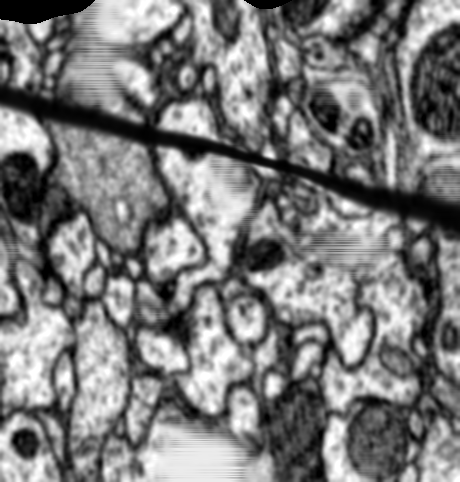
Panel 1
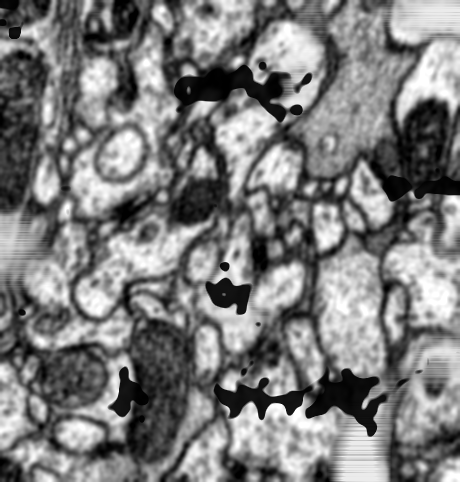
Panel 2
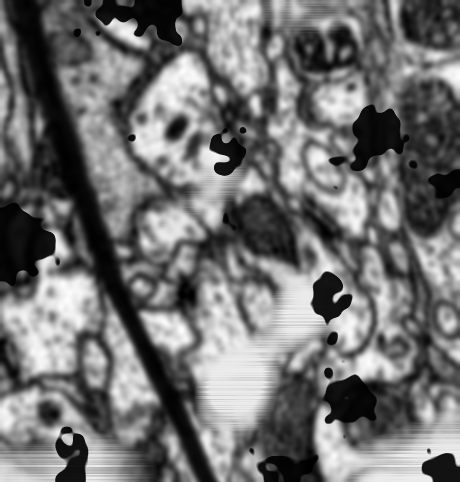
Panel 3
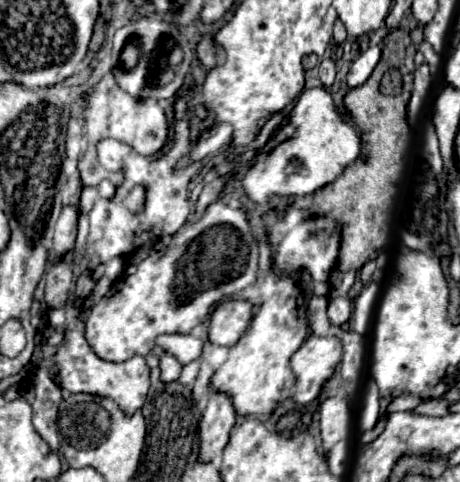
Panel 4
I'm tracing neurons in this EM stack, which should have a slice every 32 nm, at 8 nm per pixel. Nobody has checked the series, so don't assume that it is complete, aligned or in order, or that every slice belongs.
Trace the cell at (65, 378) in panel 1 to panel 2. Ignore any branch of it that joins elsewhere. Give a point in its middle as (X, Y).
(395, 311)

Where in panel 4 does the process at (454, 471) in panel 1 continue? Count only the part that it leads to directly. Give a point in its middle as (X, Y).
(18, 455)

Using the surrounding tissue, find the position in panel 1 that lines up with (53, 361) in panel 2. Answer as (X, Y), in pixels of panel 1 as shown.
(394, 418)

